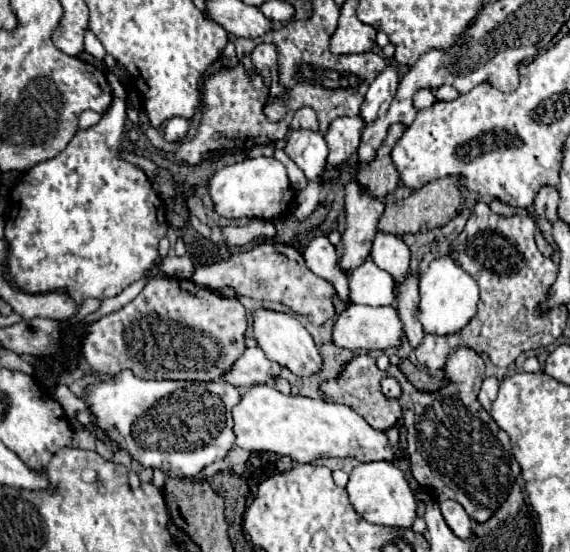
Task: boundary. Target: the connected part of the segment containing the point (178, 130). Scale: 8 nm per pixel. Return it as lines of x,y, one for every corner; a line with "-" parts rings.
173,118
165,126
165,136
167,136
167,140
177,142
187,134
187,130
189,130
189,124
183,124
183,118

